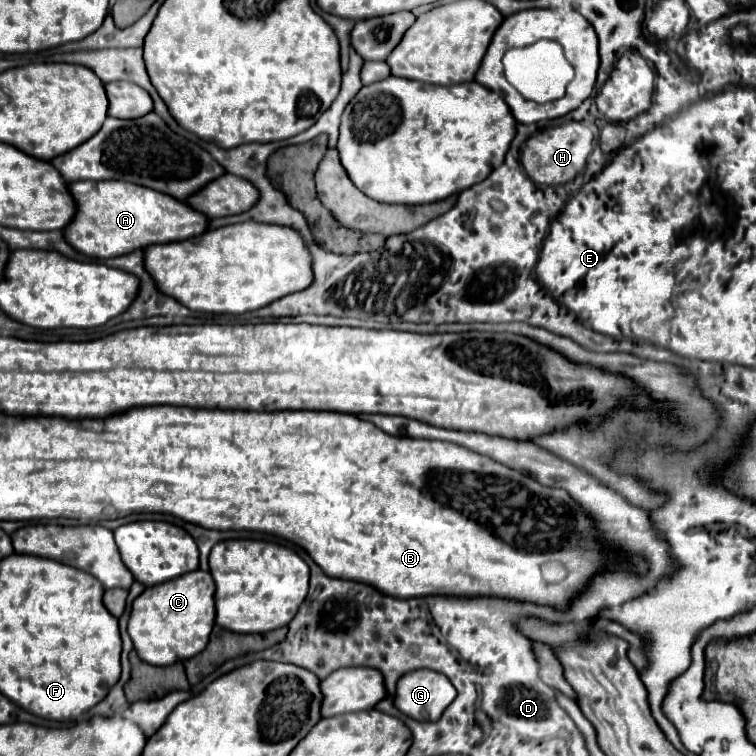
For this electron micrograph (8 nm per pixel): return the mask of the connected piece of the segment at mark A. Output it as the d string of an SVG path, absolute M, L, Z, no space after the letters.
M72 182L70 192L78 202L76 218L64 228L66 240L82 254L92 258L116 258L132 250L144 250L152 244L176 242L200 236L208 230L210 218L188 208L188 204L146 186L132 182Z

